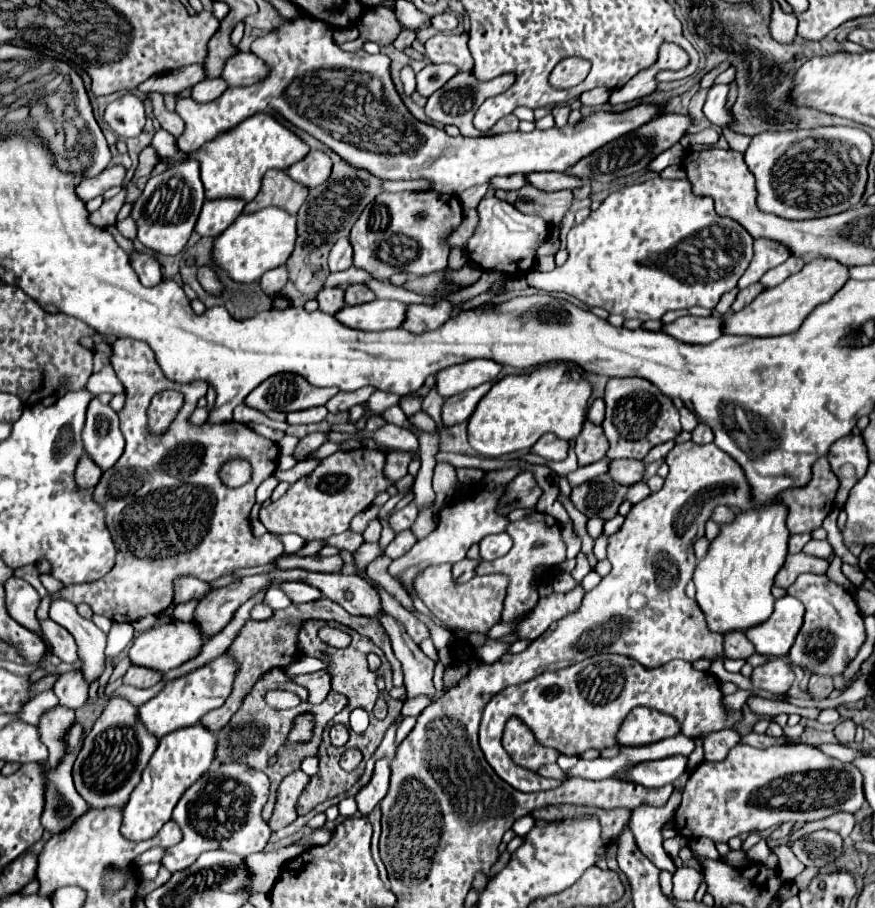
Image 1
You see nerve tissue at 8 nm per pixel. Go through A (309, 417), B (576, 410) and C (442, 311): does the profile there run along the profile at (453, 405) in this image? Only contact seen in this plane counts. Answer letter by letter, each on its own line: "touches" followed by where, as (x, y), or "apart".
A: apart
B: touches (479, 401)
C: apart

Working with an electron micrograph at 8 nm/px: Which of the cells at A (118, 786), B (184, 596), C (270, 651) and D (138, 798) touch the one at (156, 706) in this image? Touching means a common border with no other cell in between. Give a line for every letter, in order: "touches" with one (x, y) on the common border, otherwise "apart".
A: touches (144, 725)
B: apart
C: touches (231, 687)
D: touches (178, 729)

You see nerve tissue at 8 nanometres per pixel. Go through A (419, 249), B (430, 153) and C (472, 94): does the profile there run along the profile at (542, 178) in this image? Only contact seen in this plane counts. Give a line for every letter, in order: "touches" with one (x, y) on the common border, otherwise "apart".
A: apart
B: touches (546, 171)
C: apart

